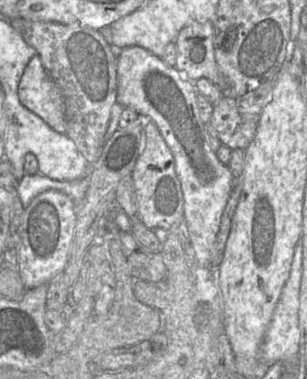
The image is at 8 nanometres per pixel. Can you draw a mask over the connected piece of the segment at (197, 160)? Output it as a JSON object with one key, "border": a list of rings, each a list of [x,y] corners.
{"border":[[[138,46],[116,49],[117,52],[117,103],[130,108],[146,120],[151,120],[171,151],[174,158],[176,176],[183,195],[183,226],[194,250],[199,266],[211,267],[212,248],[219,230],[221,216],[234,185],[234,177],[226,165],[219,162],[204,138],[204,123],[200,120],[196,104],[197,91],[174,66],[166,65],[160,57]]]}

